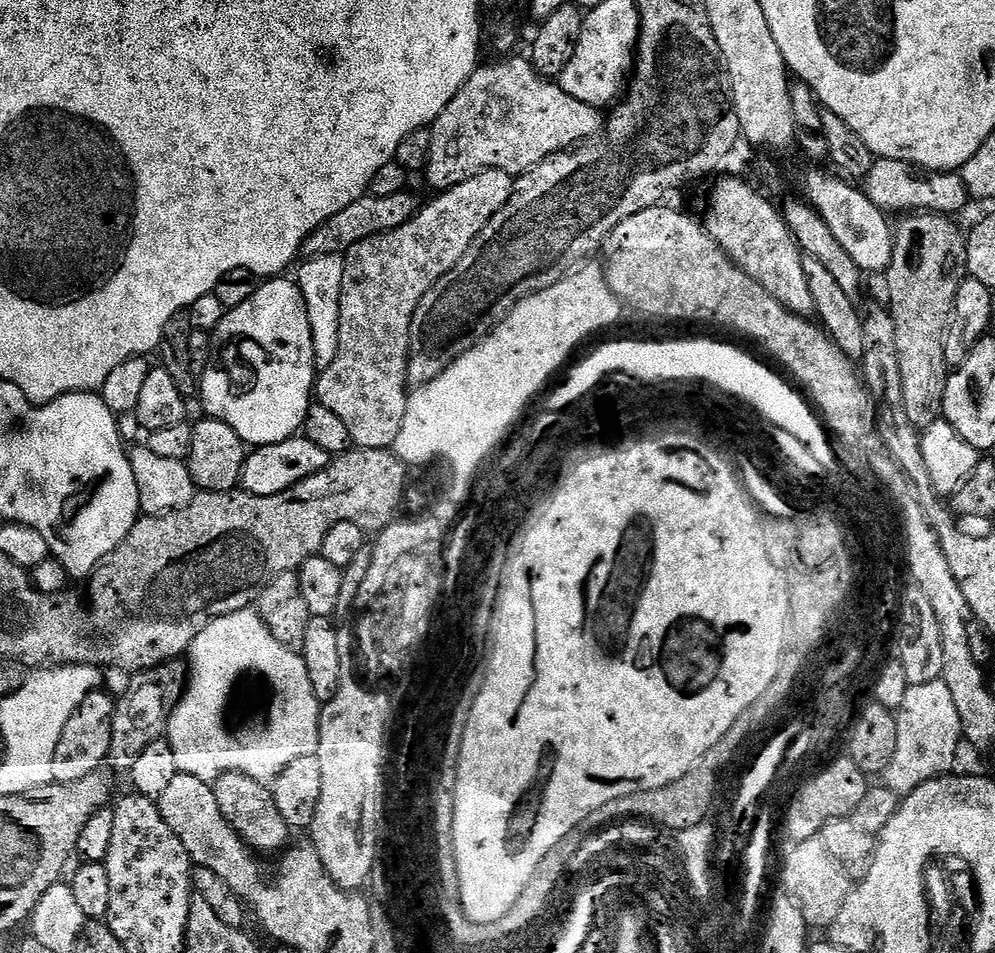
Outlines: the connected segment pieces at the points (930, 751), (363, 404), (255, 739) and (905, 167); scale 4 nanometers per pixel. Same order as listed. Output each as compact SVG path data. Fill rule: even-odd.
M942 678L922 686L909 685L902 706L896 709L896 725L898 739L894 758L882 773L886 788L896 795L905 796L926 781L947 775L953 769L963 732L954 698Z
M485 168L474 178L470 178L453 188L445 188L439 194L433 195L436 197L429 204L427 201L420 211L416 215L411 216L402 226L398 226L394 230L386 230L386 234L374 234L374 238L366 238L362 242L350 246L350 250L344 253L342 302L340 303L340 325L338 326L338 354L334 354L334 362L319 373L314 396L319 404L326 406L326 410L332 411L348 427L350 438L355 447L386 449L393 447L395 439L398 437L398 432L403 427L403 419L406 415L408 395L410 393L408 355L410 354L410 326L414 322L414 310L418 310L422 298L426 298L426 294L438 282L438 278L450 274L450 270L454 270L454 266L458 266L458 261L461 260L462 254L466 254L466 250L470 250L470 242L474 242L474 238L478 238L478 234L482 234L482 230L486 230L486 222L490 222L490 218L494 218L494 214L498 214L498 210L502 210L502 206L506 206L506 202L512 193L513 183L514 177L510 174L506 174L502 170Z
M245 610L245 611L243 611L243 612L235 612L235 613L234 613L234 614L226 614L226 615L225 615L225 616L223 616L223 617L222 617L222 618L218 618L218 619L217 619L217 620L212 620L212 621L210 621L210 623L209 623L209 624L208 624L208 625L207 625L207 626L206 626L206 630L202 630L202 634L198 634L198 638L194 638L194 642L193 642L193 643L192 643L192 646L191 646L191 648L189 648L189 649L188 649L188 651L187 651L187 653L186 653L186 656L187 656L187 659L188 659L188 660L189 660L189 661L190 661L190 671L189 671L189 674L188 674L188 678L187 678L187 681L186 681L186 687L185 687L185 690L184 690L184 694L183 694L183 696L181 696L181 697L180 697L180 702L179 702L179 704L177 704L177 706L176 706L176 709L175 709L175 710L173 710L173 711L172 711L172 712L171 712L171 713L170 713L170 715L169 715L169 717L168 717L168 731L167 731L167 733L166 733L166 738L167 738L167 740L169 740L169 742L171 742L171 744L172 744L172 745L173 745L173 746L174 746L174 754L175 754L175 755L176 755L176 757L177 757L177 758L178 758L178 766L179 766L179 767L180 767L180 770L181 770L181 772L185 772L185 773L186 773L186 774L190 774L190 775L191 775L191 776L197 776L197 777L198 777L198 778L202 778L202 779L203 779L203 780L206 780L206 781L209 781L209 782L215 782L215 781L216 781L216 780L217 780L217 778L219 778L219 777L220 777L220 776L221 776L221 775L222 775L222 774L226 774L226 773L227 773L227 772L241 772L241 773L242 773L242 774L246 774L246 775L247 775L247 776L249 776L249 777L250 777L250 778L254 778L254 779L255 779L255 780L258 780L258 781L261 781L261 782L266 782L266 781L269 781L269 780L270 780L270 779L271 779L271 776L272 776L272 771L271 771L271 772L270 772L270 768L273 768L273 770L279 770L279 769L281 769L281 768L283 768L283 767L284 767L284 765L285 765L285 763L286 763L286 760L287 760L287 762L295 762L295 760L297 760L297 758L306 758L306 757L307 757L307 756L315 756L315 754L316 754L316 751L317 751L317 750L318 750L318 734L319 734L319 733L320 733L320 710L321 710L321 707L322 707L322 702L321 702L321 700L320 700L320 699L319 699L319 698L317 698L317 696L316 696L316 695L315 695L315 694L314 694L314 688L313 688L313 687L312 687L312 686L310 686L310 676L309 676L309 675L308 675L308 674L306 674L306 662L305 662L305 661L304 661L304 658L303 658L303 655L301 655L301 653L300 653L300 652L299 652L299 651L297 651L297 649L296 649L296 648L288 648L288 647L287 647L287 646L286 646L286 645L285 645L285 644L283 644L283 643L282 643L282 642L278 642L278 638L274 638L274 634L270 634L270 630L269 630L269 629L268 629L268 627L267 627L267 626L265 626L265 624L264 624L264 623L263 623L263 622L262 622L262 618L261 618L261 617L260 617L260 613L259 613L259 612L257 612L257 611L255 611L255 610ZM251 672L253 672L253 674L254 674L254 675L256 675L256 676L261 676L261 678L262 678L262 679L264 679L264 680L265 680L265 682L266 682L266 683L268 683L268 688L269 688L269 690L270 690L270 691L272 691L272 701L270 701L270 702L269 702L269 704L268 704L268 721L264 721L264 720L256 720L256 721L254 721L254 722L253 722L253 724L244 724L244 725L242 725L242 726L241 726L241 728L240 728L240 719L242 719L242 718L243 718L243 716L244 716L244 712L243 712L243 710L242 710L242 709L240 709L240 704L244 704L244 703L246 703L246 702L247 702L247 700L248 700L248 696L247 696L247 694L246 694L246 693L244 693L244 692L252 692L252 691L254 691L254 690L255 690L255 688L256 688L256 684L255 684L255 682L254 682L254 681L252 681L252 680L247 680L247 678L246 678L246 677L244 677L244 676L248 676L248 675L250 675L250 674L251 674Z
M894 158L877 159L873 163L870 174L862 181L862 190L885 214L919 214L935 212L937 216L955 217L955 212L963 210L970 204L966 190L966 182L962 182L959 171L930 172L926 168L918 168L910 162L902 162Z

